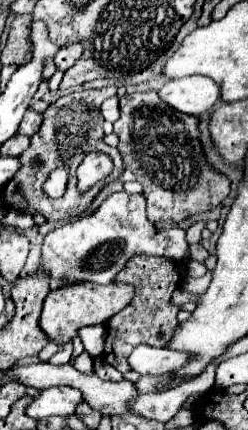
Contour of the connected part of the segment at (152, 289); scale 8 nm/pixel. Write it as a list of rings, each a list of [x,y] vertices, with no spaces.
[[[135,256],[127,262],[127,266],[117,274],[115,282],[129,282],[135,286],[135,296],[131,304],[115,314],[107,322],[107,342],[105,342],[105,362],[115,366],[121,374],[131,372],[127,364],[127,356],[133,352],[139,344],[151,344],[151,346],[167,346],[169,338],[175,334],[179,322],[179,306],[171,304],[171,294],[175,288],[181,286],[185,266],[167,258],[157,256]]]

